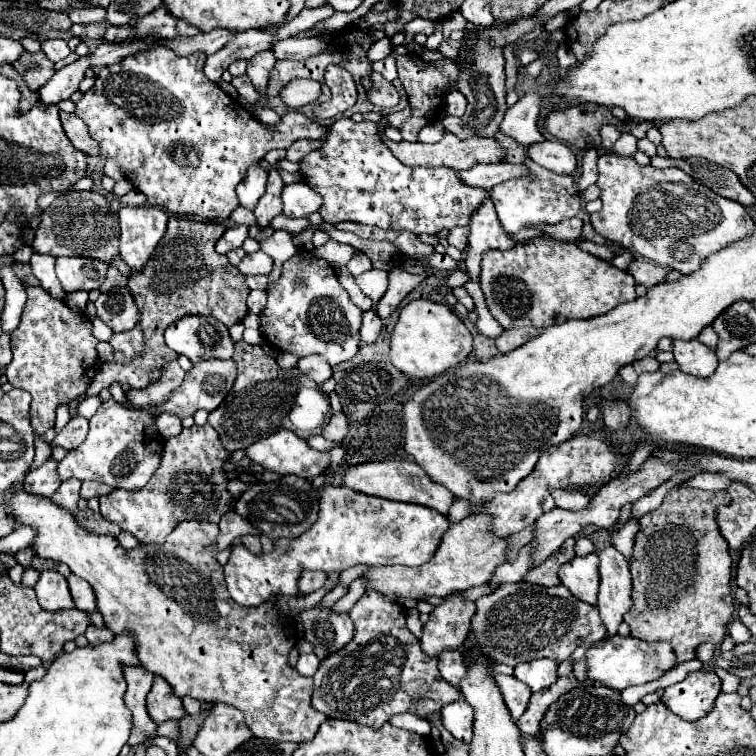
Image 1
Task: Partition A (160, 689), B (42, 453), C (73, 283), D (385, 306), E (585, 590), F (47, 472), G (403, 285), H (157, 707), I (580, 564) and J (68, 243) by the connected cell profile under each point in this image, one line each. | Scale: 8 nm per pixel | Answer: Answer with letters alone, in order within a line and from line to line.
A H
B
C
D G
E I
F
J

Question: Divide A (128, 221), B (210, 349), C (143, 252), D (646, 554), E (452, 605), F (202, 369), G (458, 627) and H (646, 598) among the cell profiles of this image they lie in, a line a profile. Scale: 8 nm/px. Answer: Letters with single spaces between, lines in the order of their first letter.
A C
B
D H
E G
F

